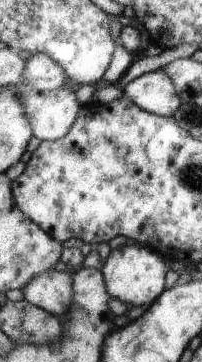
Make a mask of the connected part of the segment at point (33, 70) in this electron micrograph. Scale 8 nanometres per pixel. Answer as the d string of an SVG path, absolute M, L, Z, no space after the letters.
M48 53L34 54L28 61L25 77L31 86L43 91L69 85L68 71Z

